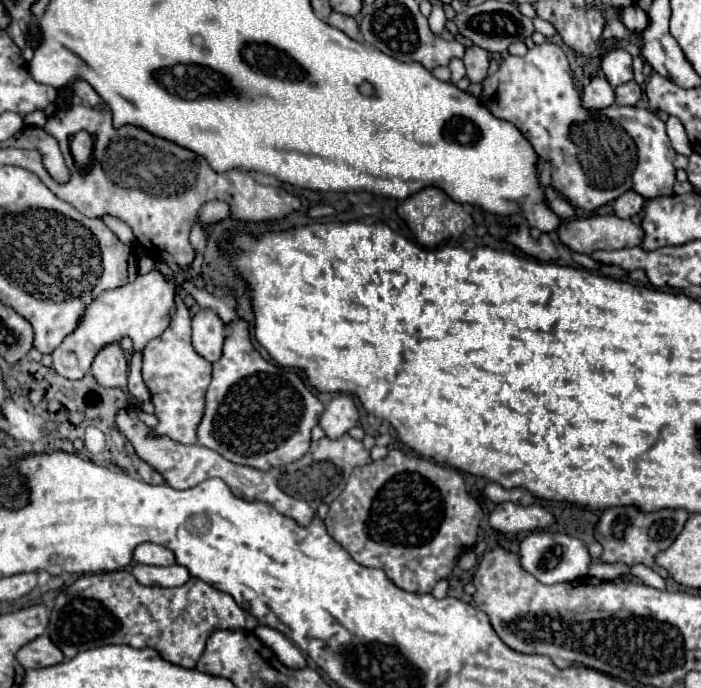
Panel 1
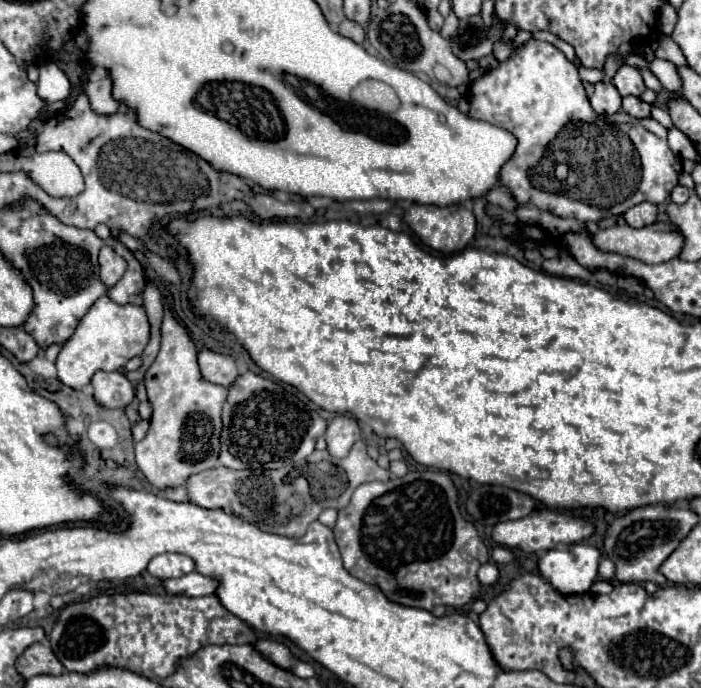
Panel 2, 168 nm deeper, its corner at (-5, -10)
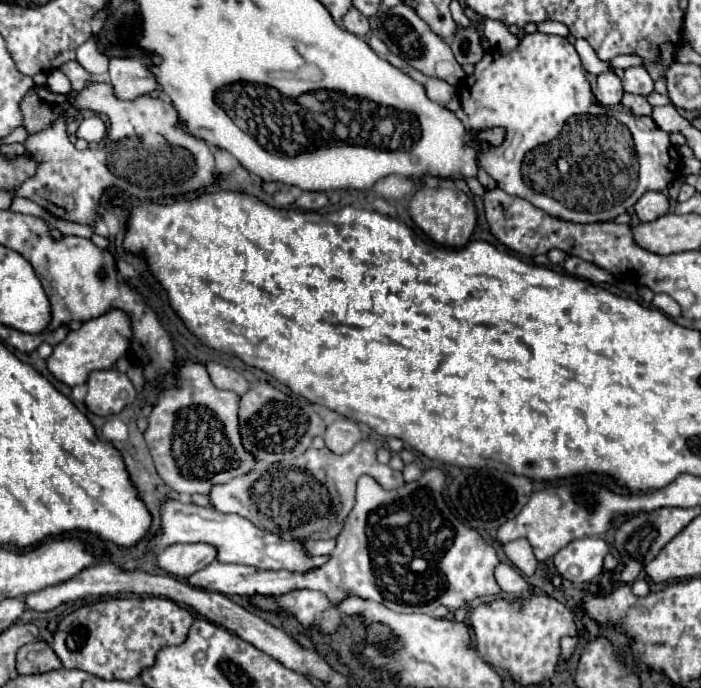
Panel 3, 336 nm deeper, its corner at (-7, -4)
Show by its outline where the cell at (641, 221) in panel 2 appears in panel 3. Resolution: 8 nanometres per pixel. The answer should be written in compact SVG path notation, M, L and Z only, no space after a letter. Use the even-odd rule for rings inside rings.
M648 192L636 202L634 210L640 222L652 222L670 210L670 202L662 192Z

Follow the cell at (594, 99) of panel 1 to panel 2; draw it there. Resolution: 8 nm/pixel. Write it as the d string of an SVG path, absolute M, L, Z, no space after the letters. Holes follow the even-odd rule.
M598 82L594 94L590 96L590 104L596 110L596 114L616 114L620 110L620 102L622 96L618 94L612 82Z

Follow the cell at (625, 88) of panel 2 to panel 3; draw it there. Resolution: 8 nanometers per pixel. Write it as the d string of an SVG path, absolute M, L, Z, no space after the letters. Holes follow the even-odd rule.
M642 66L628 68L622 78L622 84L624 84L624 92L630 92L630 94L648 96L650 92L654 92L654 80Z

